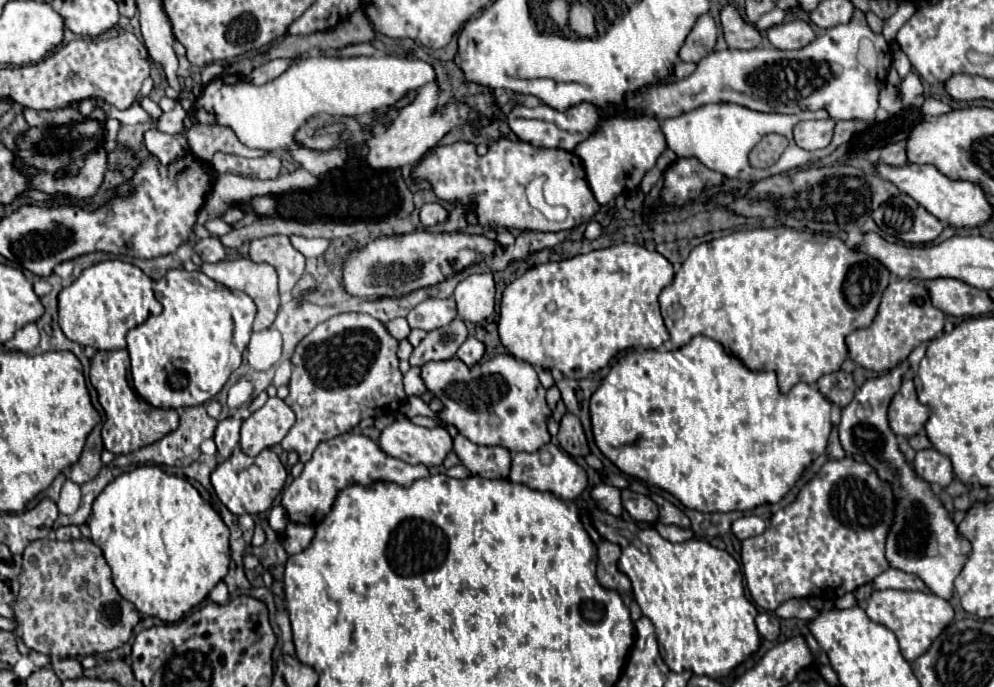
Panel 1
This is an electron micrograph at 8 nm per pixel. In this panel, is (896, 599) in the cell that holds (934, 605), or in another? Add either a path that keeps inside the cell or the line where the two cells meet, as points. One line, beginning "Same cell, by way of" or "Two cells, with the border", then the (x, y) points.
Same cell, by way of (936, 603), (917, 598)

